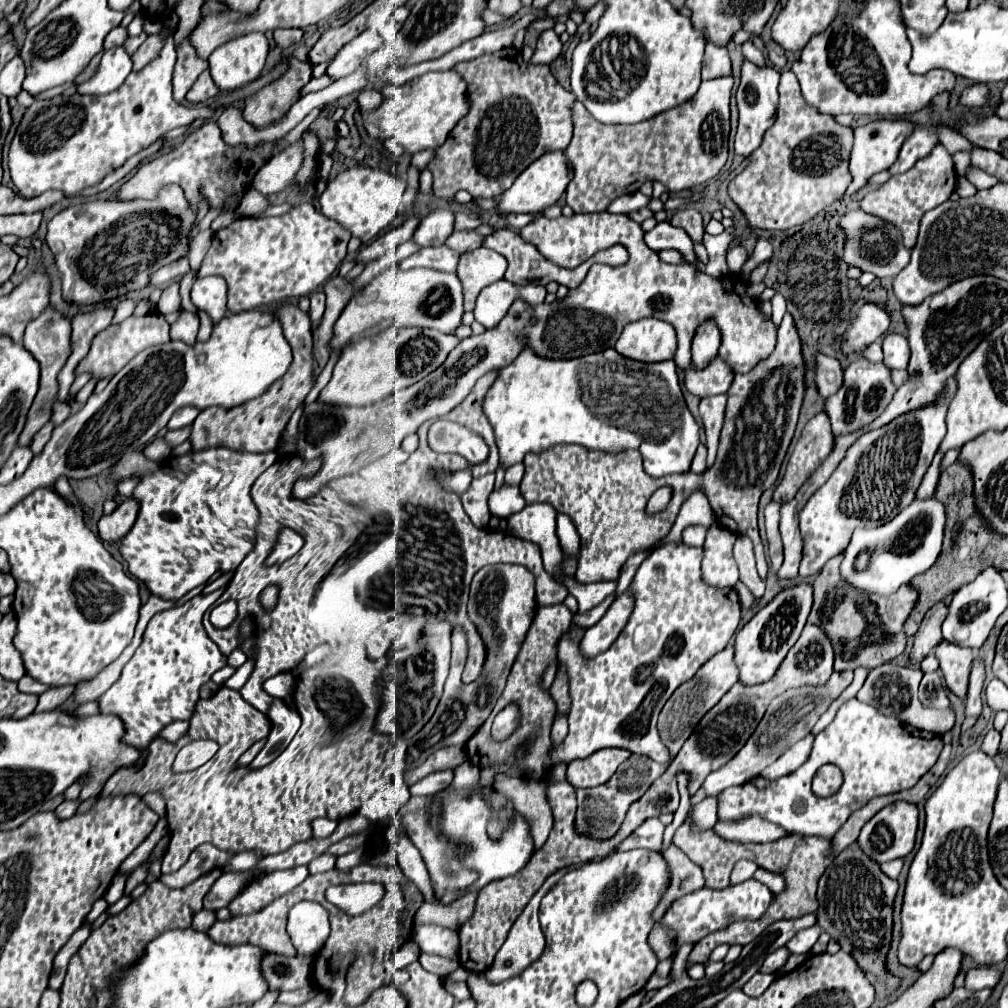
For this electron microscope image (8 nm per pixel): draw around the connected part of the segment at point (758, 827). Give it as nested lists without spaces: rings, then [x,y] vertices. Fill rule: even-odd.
[[[745,816],[731,821],[717,821],[713,830],[731,842],[771,842],[783,838],[787,832],[759,816]]]

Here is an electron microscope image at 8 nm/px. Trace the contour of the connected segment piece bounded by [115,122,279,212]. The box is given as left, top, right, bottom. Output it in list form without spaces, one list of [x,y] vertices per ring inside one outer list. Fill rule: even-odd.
[[[205,122],[203,126],[193,130],[183,140],[183,144],[179,144],[175,150],[151,162],[145,162],[139,168],[139,172],[119,188],[115,198],[117,200],[153,200],[153,196],[157,196],[157,192],[163,186],[177,184],[185,190],[185,198],[189,200],[189,208],[193,208],[193,212],[199,212],[199,206],[203,200],[209,204],[211,210],[219,208],[223,212],[229,212],[231,208],[233,210],[237,208],[247,182],[251,182],[251,174],[247,176],[247,172],[251,170],[247,168],[247,162],[249,160],[255,160],[255,162],[259,160],[259,164],[261,160],[263,164],[269,162],[277,154],[277,144],[279,140],[261,142],[255,148],[229,146],[223,142],[217,122]]]

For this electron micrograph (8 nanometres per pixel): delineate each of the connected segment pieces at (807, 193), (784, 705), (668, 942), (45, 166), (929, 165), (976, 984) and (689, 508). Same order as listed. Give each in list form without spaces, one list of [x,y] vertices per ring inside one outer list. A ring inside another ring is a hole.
[[[791,70],[781,74],[779,96],[775,124],[765,132],[761,146],[749,156],[747,168],[729,182],[729,196],[745,212],[751,228],[787,230],[799,226],[839,200],[849,186],[853,128],[841,126],[833,116],[809,106]]]
[[[845,670],[845,672],[833,672],[831,680],[825,686],[805,686],[805,688],[797,688],[797,690],[787,690],[781,696],[775,698],[775,706],[769,706],[763,720],[759,722],[757,730],[751,734],[751,738],[747,740],[747,744],[719,770],[711,772],[705,782],[703,782],[703,790],[707,794],[719,794],[721,790],[729,788],[729,786],[737,786],[737,784],[745,784],[751,778],[757,778],[769,764],[773,764],[787,748],[791,748],[795,742],[799,742],[801,738],[805,738],[811,728],[815,726],[815,722],[819,720],[819,716],[829,708],[829,704],[839,696],[841,690],[845,690],[845,682],[853,682],[853,672]]]
[[[655,924],[655,928],[649,934],[649,946],[653,948],[653,952],[655,952],[659,962],[669,958],[671,950],[673,950],[673,932],[669,932],[663,926]]]
[[[169,38],[169,44],[163,46],[161,54],[151,64],[147,64],[141,72],[131,72],[127,80],[121,84],[121,88],[109,94],[103,96],[59,94],[51,100],[33,102],[27,108],[17,128],[17,134],[13,138],[13,144],[9,148],[9,170],[17,192],[25,198],[33,198],[55,188],[55,190],[63,190],[67,196],[77,196],[85,188],[99,184],[109,172],[123,166],[131,156],[149,148],[165,132],[177,126],[191,124],[197,118],[205,118],[207,112],[199,108],[185,108],[183,104],[175,102],[173,86],[171,86],[175,60],[177,60],[177,52],[173,46],[173,38]]]
[[[937,144],[937,148],[933,148],[933,152],[929,152],[929,156],[925,156],[925,160],[919,160],[909,172],[899,174],[899,176],[891,176],[883,186],[869,192],[861,200],[861,210],[893,224],[901,232],[905,246],[913,248],[915,240],[917,240],[921,216],[929,208],[943,204],[951,196],[951,192],[955,188],[955,180],[957,178],[955,178],[951,154],[945,150],[943,144]]]
[[[979,966],[979,968],[971,968],[965,976],[965,988],[969,990],[983,990],[983,988],[995,988],[995,984],[1001,978],[1001,970],[999,968],[989,968],[989,966]]]
[[[693,492],[691,498],[687,498],[687,502],[681,506],[681,512],[673,524],[673,530],[663,538],[659,540],[659,544],[669,544],[669,542],[683,542],[683,530],[687,526],[693,526],[693,524],[699,524],[699,526],[705,526],[709,528],[713,524],[715,516],[713,516],[713,510],[709,506],[709,500],[705,498],[703,492]]]

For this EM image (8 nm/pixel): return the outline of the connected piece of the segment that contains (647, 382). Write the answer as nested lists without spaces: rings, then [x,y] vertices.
[[[523,348],[513,364],[499,370],[497,380],[485,394],[483,412],[495,432],[501,466],[505,470],[523,462],[529,452],[541,452],[555,444],[581,444],[591,450],[607,452],[639,450],[643,454],[645,472],[661,478],[687,472],[699,446],[699,426],[685,404],[675,362],[645,364],[621,356],[615,348],[573,360],[545,360],[531,348]]]

